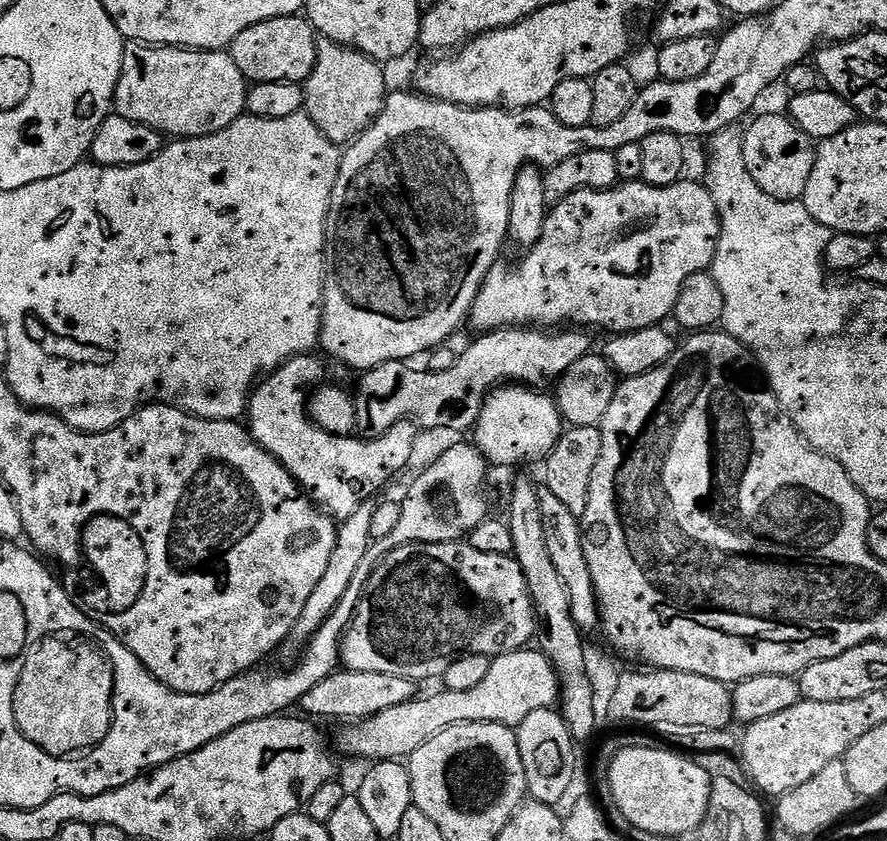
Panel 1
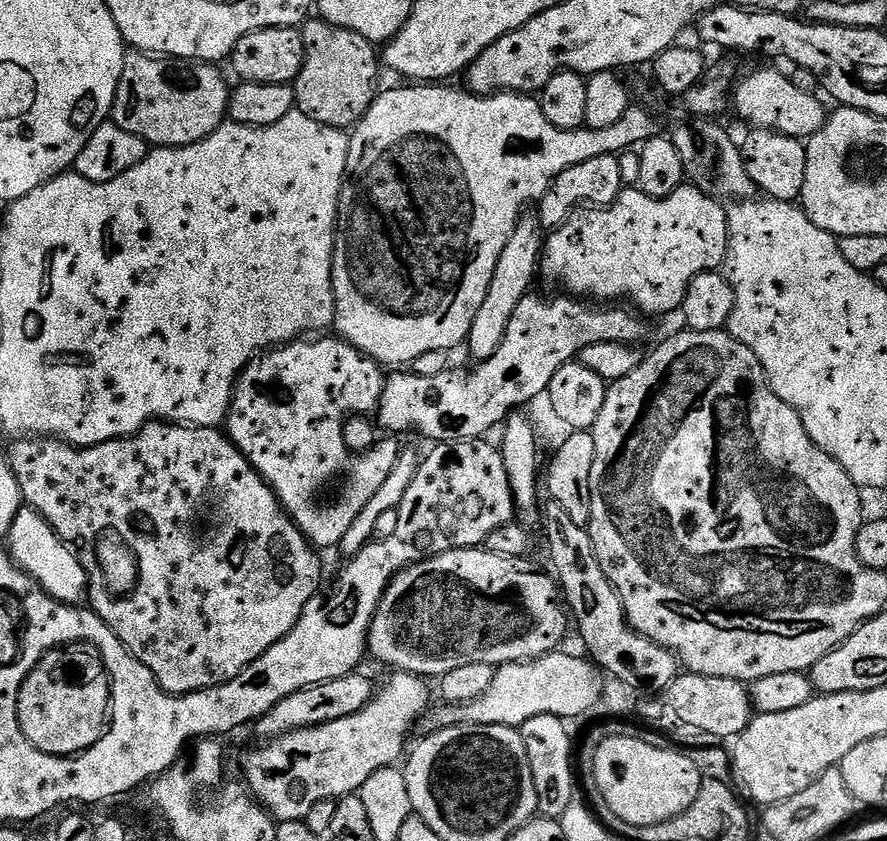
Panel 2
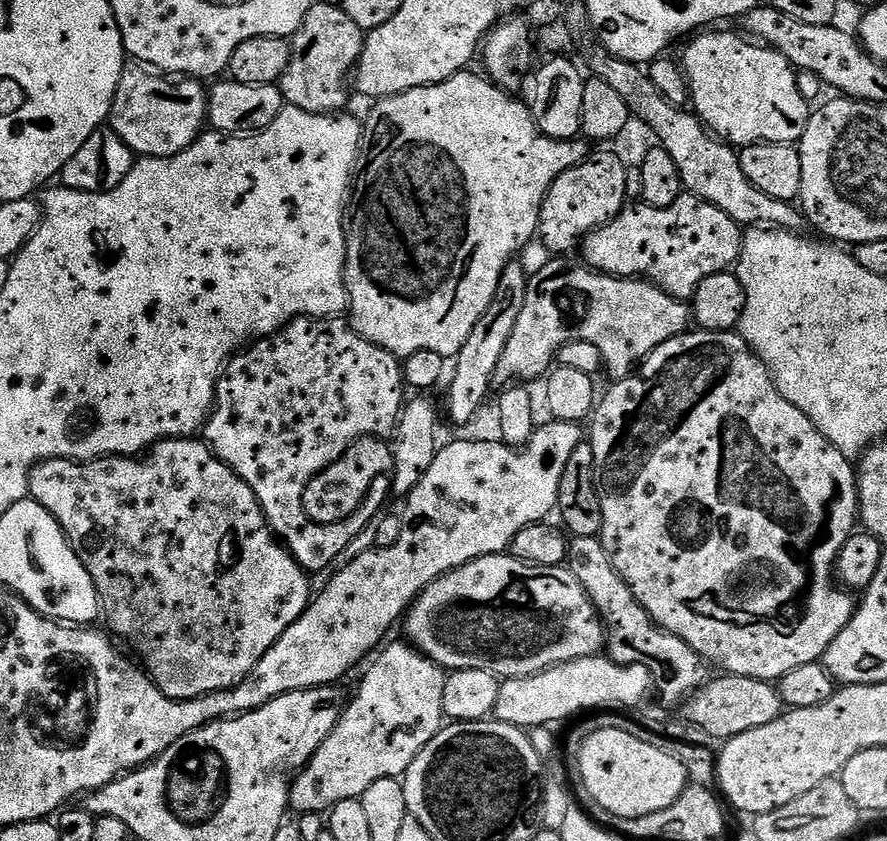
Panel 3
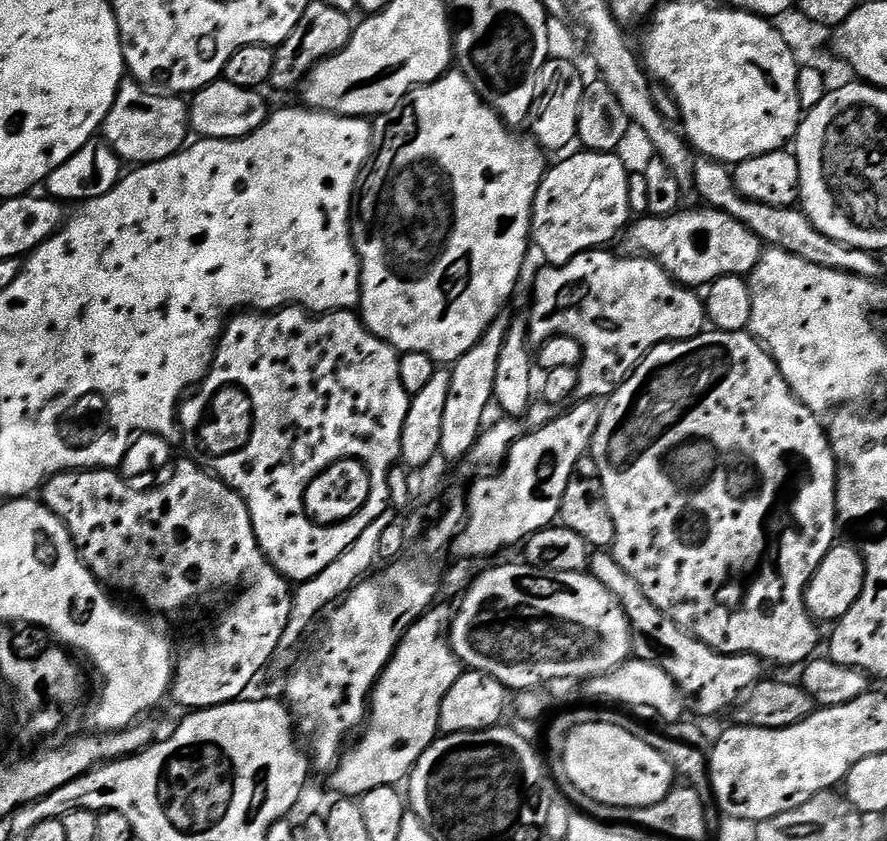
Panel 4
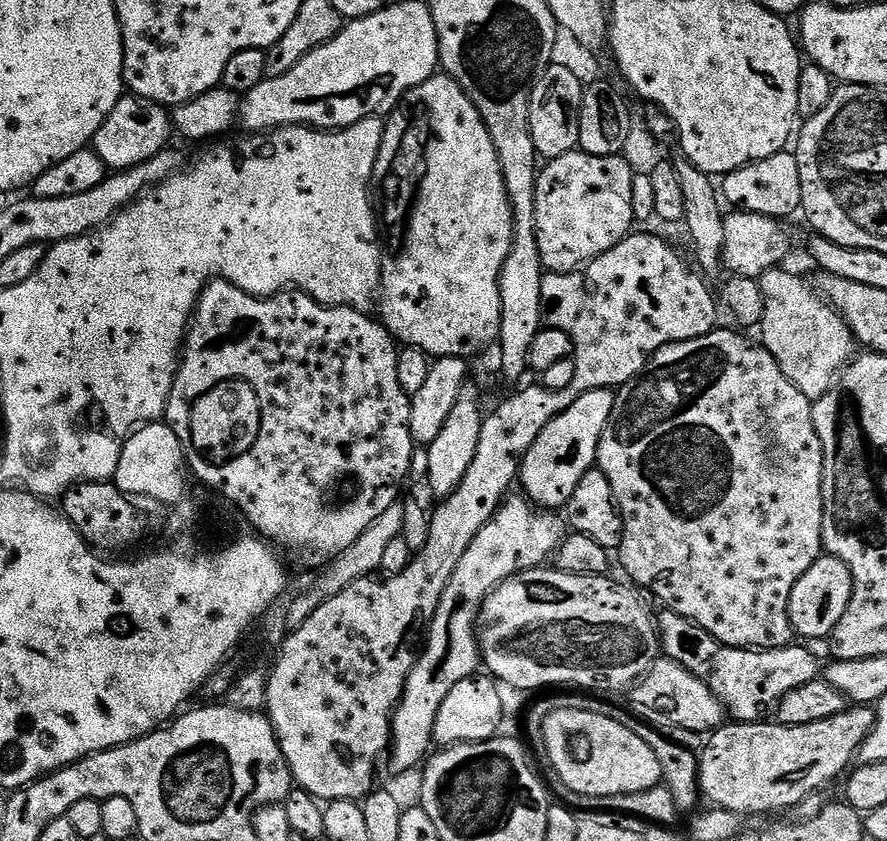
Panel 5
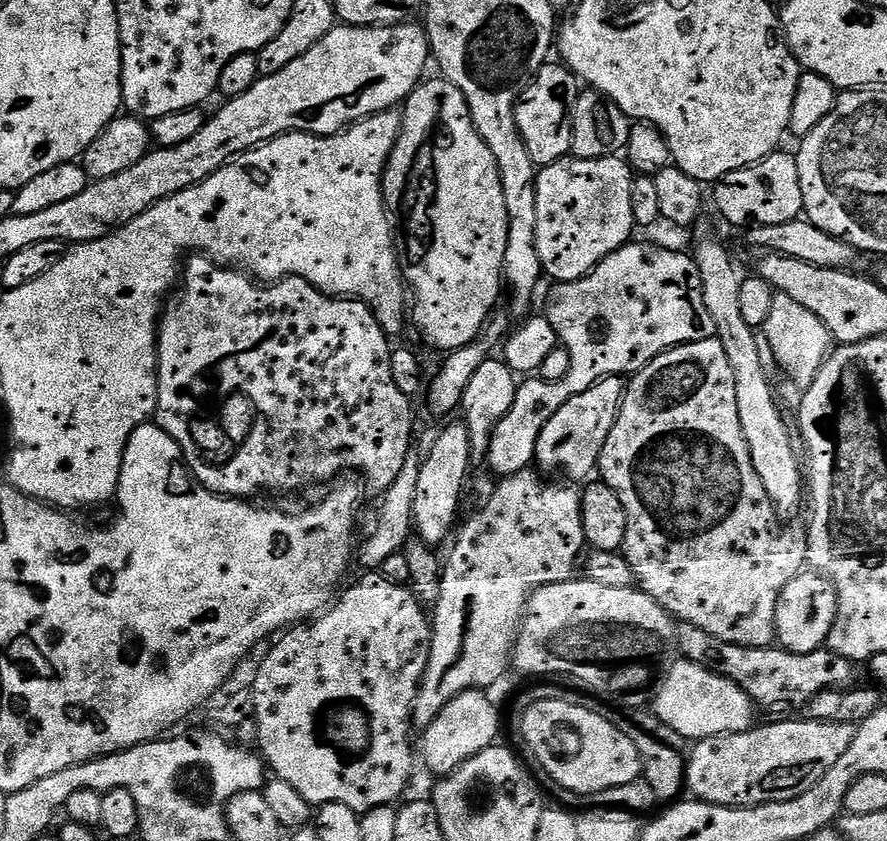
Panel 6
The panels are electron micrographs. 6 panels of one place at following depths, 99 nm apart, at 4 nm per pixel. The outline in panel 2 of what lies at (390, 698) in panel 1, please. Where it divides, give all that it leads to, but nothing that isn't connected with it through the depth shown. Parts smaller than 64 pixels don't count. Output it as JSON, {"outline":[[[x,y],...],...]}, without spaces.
{"outline":[[[360,675],[334,678],[330,682],[315,684],[306,690],[298,690],[298,694],[290,694],[282,698],[278,706],[274,706],[262,719],[256,721],[254,731],[260,735],[260,738],[271,738],[299,728],[318,726],[326,722],[334,722],[338,718],[350,718],[350,714],[358,714],[358,710],[368,705],[374,695],[374,684]]]}

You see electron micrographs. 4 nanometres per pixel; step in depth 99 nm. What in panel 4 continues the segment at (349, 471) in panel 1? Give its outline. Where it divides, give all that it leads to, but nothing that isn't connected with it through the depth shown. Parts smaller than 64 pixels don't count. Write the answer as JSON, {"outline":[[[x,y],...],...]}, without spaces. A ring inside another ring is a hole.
{"outline":[[[295,306],[277,308],[275,312],[244,310],[233,315],[225,324],[224,333],[221,334],[220,342],[216,345],[216,357],[212,359],[212,369],[200,381],[194,394],[189,395],[180,405],[178,428],[182,433],[182,440],[184,436],[185,446],[188,447],[187,455],[203,467],[210,469],[213,475],[219,476],[220,480],[230,485],[248,503],[258,546],[268,557],[269,562],[284,575],[284,579],[293,585],[299,586],[321,574],[322,570],[326,570],[331,563],[341,558],[342,554],[346,554],[354,546],[354,542],[358,541],[358,538],[378,518],[382,517],[384,511],[391,509],[392,499],[390,498],[388,474],[389,470],[400,460],[402,427],[405,426],[411,400],[408,392],[402,386],[401,375],[398,372],[399,365],[400,356],[396,349],[391,348],[384,340],[378,339],[365,326],[364,321],[355,311],[313,314],[306,308]],[[342,460],[358,460],[367,466],[371,480],[370,496],[366,500],[366,506],[362,506],[362,510],[358,510],[358,514],[354,514],[354,518],[346,518],[346,522],[341,524],[316,524],[304,509],[305,492],[309,488],[309,483],[322,470],[330,467],[334,462]]]}

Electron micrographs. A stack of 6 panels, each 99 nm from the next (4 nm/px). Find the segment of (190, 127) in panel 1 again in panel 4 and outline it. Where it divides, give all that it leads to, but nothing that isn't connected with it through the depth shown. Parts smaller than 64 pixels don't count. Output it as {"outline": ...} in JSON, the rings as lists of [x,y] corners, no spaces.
{"outline":[[[131,78],[125,79],[114,98],[114,106],[110,106],[110,114],[106,114],[104,119],[103,139],[107,140],[121,161],[128,163],[129,160],[132,166],[170,158],[190,140],[188,104],[180,100],[183,99],[179,95],[157,94]]]}

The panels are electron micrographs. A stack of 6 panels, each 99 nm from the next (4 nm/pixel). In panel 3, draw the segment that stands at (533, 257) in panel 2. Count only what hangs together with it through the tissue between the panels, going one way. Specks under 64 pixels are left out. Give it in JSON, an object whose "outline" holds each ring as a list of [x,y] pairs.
{"outline":[[[514,259],[502,270],[502,278],[498,282],[498,290],[494,294],[494,302],[478,318],[478,326],[470,330],[470,338],[466,338],[466,346],[454,357],[456,369],[451,369],[452,385],[448,388],[448,416],[456,424],[468,424],[480,412],[488,391],[493,391],[493,378],[498,367],[498,360],[506,344],[510,342],[510,334],[514,331],[514,325],[518,323],[518,314],[522,312],[522,306],[526,306],[528,297],[529,273],[524,273],[519,259]]]}

